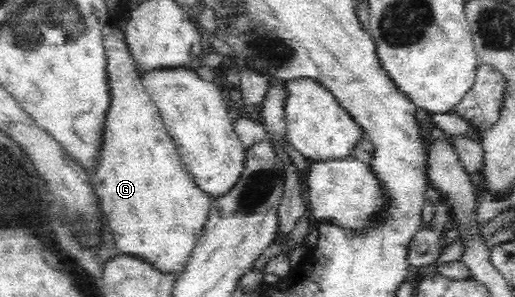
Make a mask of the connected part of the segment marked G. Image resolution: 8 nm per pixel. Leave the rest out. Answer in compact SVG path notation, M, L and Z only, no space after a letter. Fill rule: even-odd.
M106 24L102 28L102 35L107 57L111 102L103 125L102 145L97 157L98 165L94 169L94 175L89 177L100 201L106 234L112 249L148 260L160 272L179 276L185 270L198 239L202 237L212 198L198 188L192 175L181 162L175 143L160 117L159 109L141 82L141 76L136 72L136 62L126 45L124 31Z

